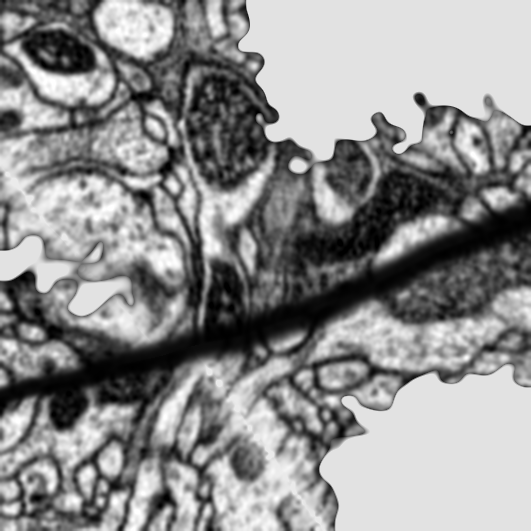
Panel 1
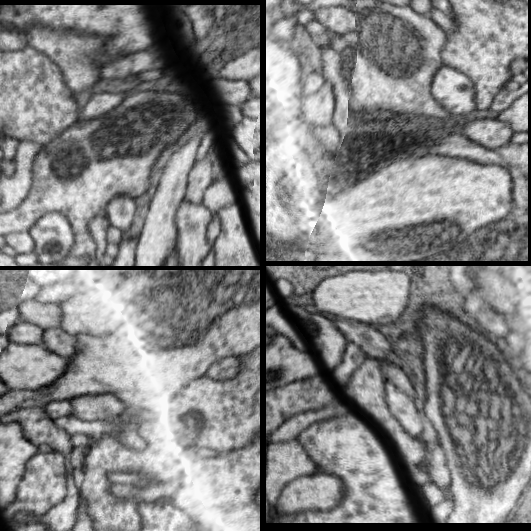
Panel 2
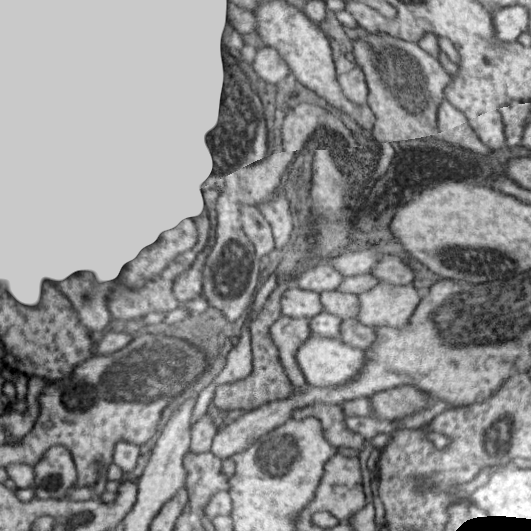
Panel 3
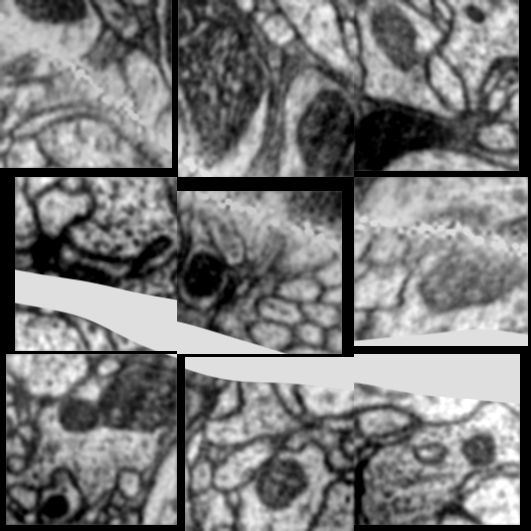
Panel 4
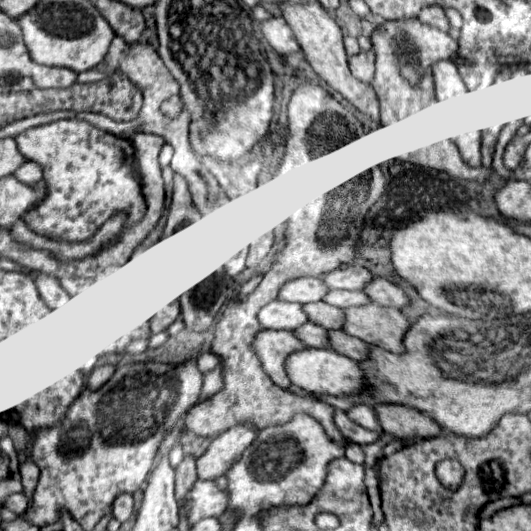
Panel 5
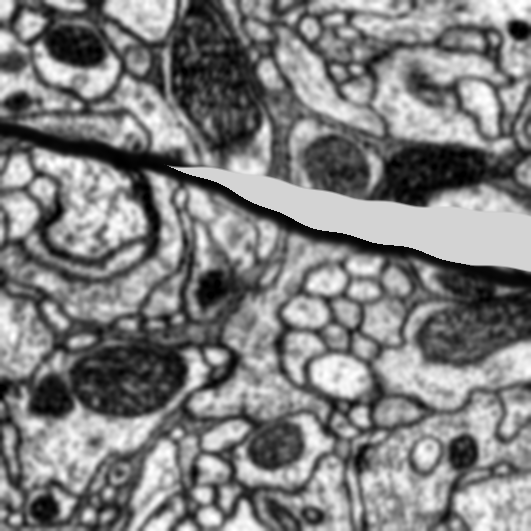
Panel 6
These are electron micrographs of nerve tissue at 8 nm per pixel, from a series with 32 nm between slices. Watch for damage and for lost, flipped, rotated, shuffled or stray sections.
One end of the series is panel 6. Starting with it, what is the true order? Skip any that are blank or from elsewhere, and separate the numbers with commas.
6, 5, 4, 3, 2, 1

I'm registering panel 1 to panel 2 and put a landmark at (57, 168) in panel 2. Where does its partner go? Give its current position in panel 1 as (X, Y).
(58, 405)

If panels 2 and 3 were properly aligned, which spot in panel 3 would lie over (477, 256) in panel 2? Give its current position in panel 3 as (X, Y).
(530, 289)

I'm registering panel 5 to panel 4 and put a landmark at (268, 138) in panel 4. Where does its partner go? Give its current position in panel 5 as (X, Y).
(272, 128)

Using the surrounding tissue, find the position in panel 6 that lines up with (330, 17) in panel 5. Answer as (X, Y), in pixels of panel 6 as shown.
(310, 46)

